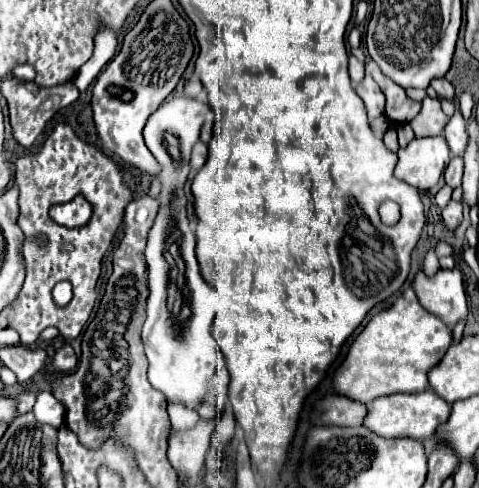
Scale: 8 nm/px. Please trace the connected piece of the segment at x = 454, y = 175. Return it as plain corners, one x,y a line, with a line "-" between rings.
455,157
451,159
450,163
444,170
444,180
446,180
446,184
448,184
448,186
452,186
452,188
461,186
463,168
463,158

